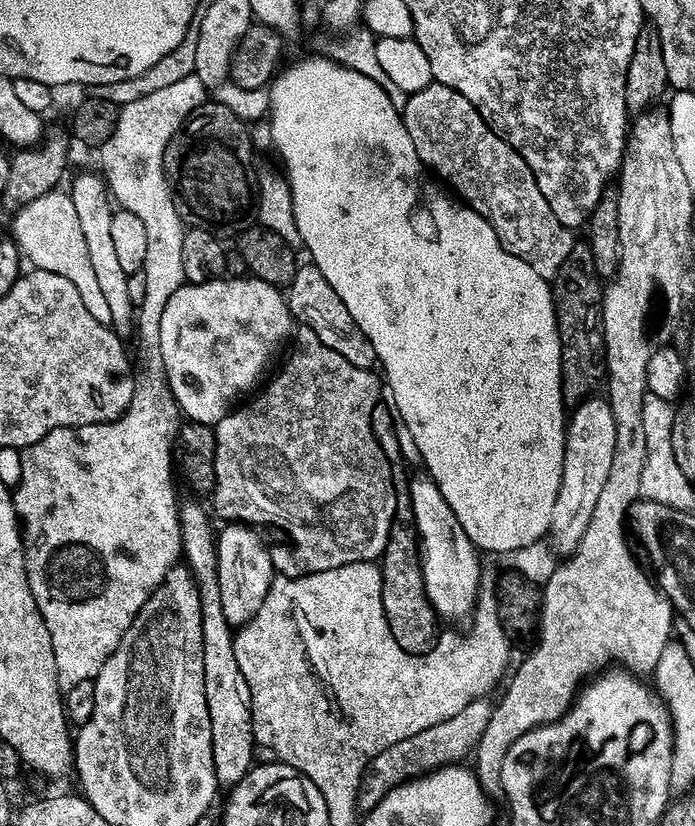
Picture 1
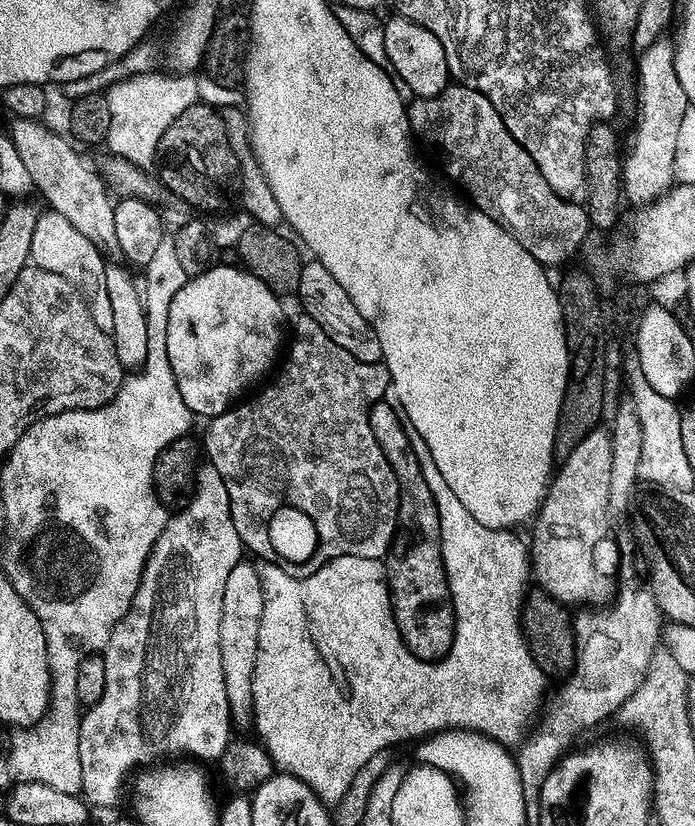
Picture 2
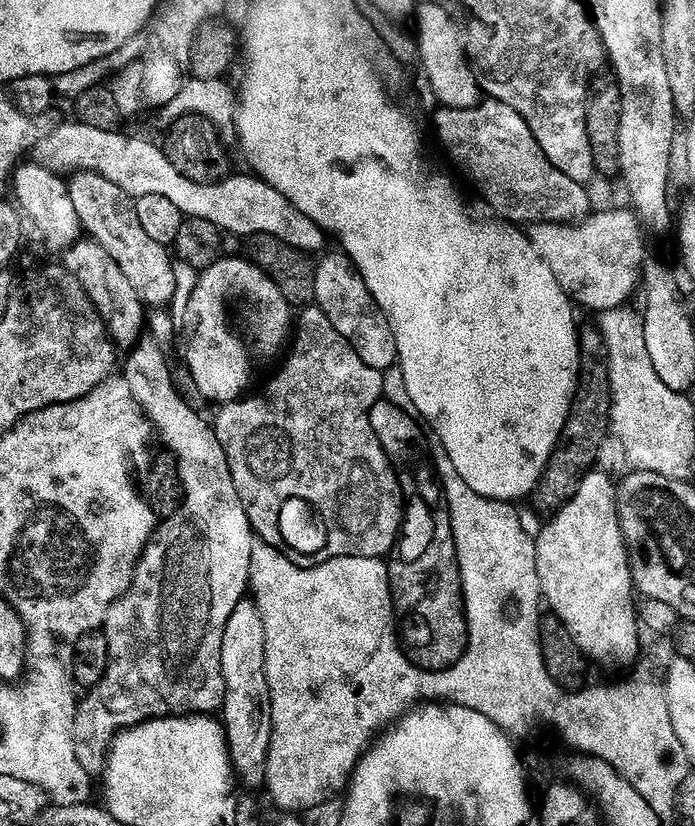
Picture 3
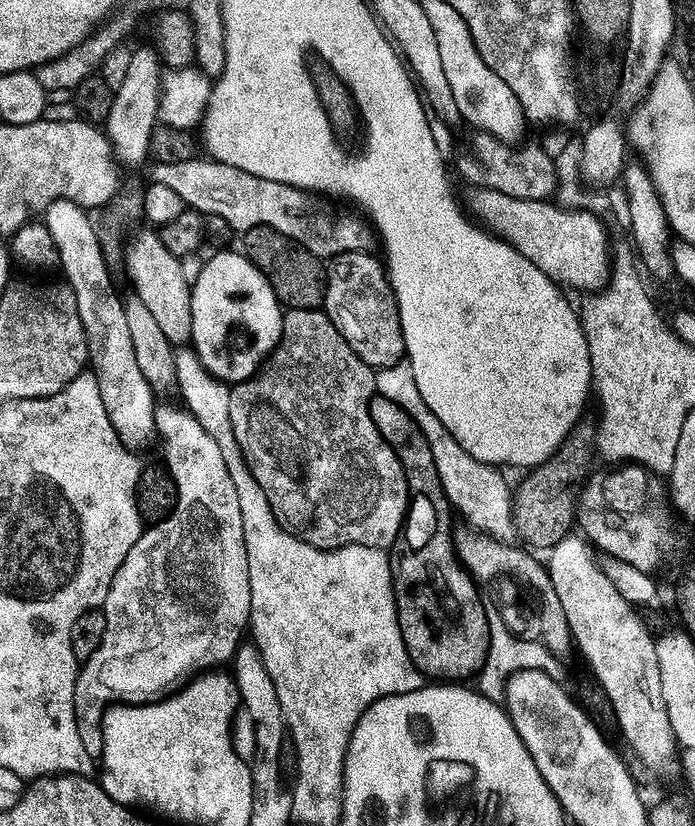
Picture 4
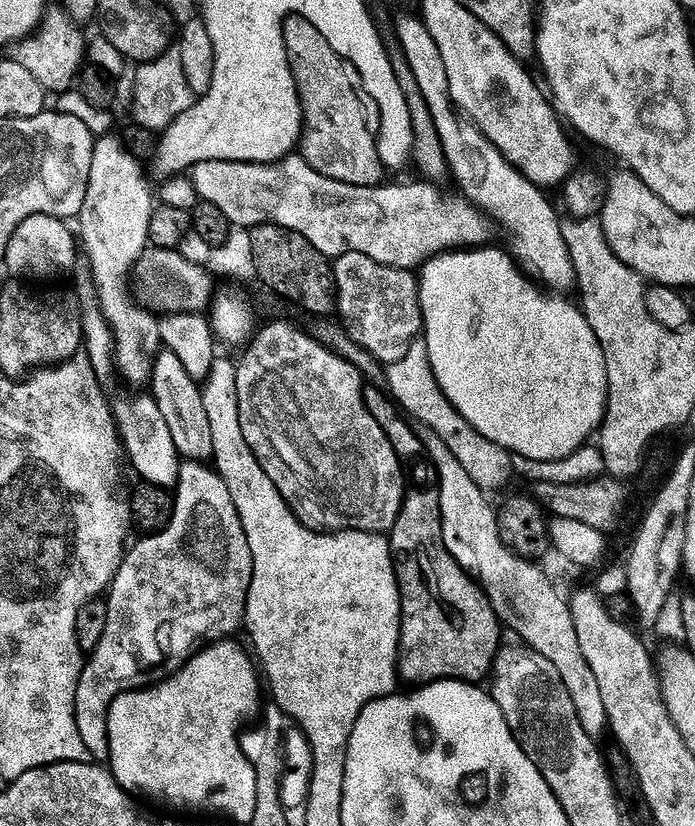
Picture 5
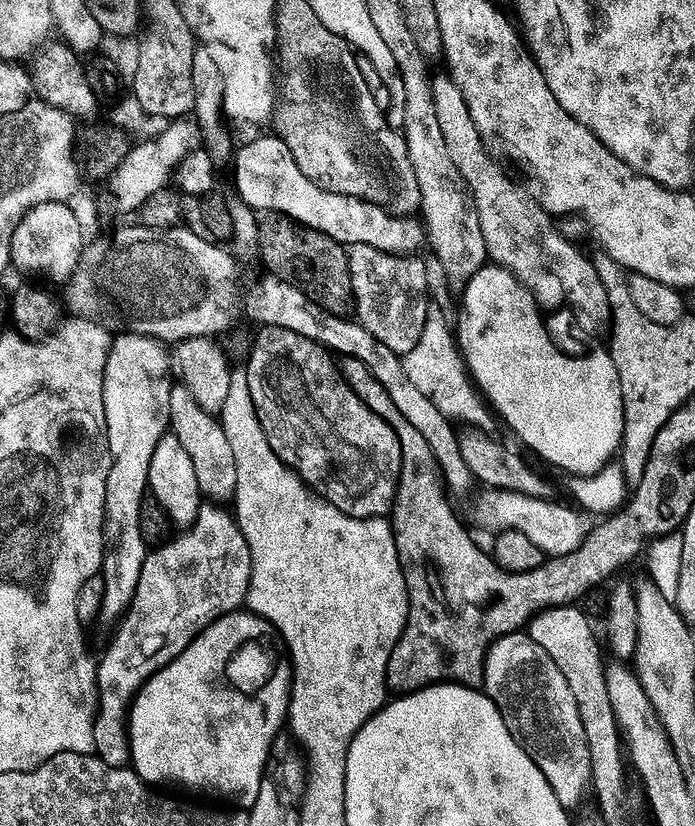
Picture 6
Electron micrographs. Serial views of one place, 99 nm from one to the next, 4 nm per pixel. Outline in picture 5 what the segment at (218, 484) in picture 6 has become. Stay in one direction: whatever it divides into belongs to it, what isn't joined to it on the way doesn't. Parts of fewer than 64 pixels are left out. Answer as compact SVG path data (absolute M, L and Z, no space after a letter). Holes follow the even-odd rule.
M160 350L152 362L151 386L150 395L158 402L158 410L162 410L166 426L170 426L170 438L174 438L176 451L188 462L207 461L212 455L212 438L201 385L186 374L186 366L182 366L172 352Z

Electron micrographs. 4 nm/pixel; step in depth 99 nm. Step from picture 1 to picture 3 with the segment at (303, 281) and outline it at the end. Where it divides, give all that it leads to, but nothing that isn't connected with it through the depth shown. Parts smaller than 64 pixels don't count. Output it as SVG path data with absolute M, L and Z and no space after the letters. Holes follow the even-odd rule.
M339 250L327 252L325 251L319 257L319 259L321 258L320 261L315 261L312 270L311 299L314 301L315 307L320 308L322 314L326 314L330 326L334 326L334 330L338 330L338 334L342 334L342 338L346 338L346 342L352 347L354 354L358 354L358 358L362 358L362 362L366 362L366 366L374 366L381 370L393 367L397 363L396 347L394 346L392 331L386 318L380 312L380 307L374 302L370 292L366 290L359 272L353 268L351 260Z

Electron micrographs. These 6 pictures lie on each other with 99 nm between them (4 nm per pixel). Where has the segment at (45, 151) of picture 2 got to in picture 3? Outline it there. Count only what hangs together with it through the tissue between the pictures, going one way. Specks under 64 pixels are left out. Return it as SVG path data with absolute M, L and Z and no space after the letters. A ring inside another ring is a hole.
M79 171L67 181L66 189L74 214L78 216L81 229L110 254L110 258L126 274L126 282L134 286L136 296L148 306L164 306L168 299L173 299L175 282L172 277L170 252L142 230L142 226L133 216L133 209L126 203L120 188L97 175L96 172Z

